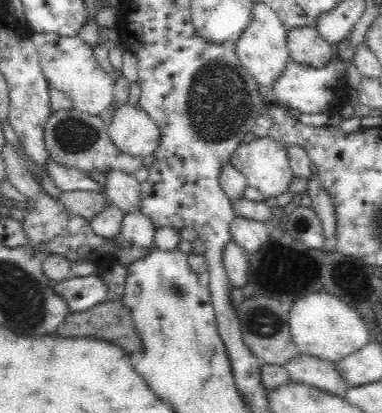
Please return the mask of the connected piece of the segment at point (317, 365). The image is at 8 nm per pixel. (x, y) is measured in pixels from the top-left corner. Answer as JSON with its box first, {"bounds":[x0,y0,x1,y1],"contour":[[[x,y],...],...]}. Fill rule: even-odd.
{"bounds":[285,355,352,397],"contour":[[[301,355],[285,365],[291,382],[307,385],[327,394],[344,397],[352,386],[346,384],[336,364],[309,355]]]}

